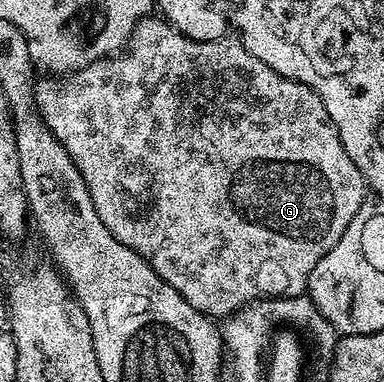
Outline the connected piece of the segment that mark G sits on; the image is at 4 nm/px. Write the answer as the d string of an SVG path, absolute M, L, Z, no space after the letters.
M147 16L134 26L130 41L121 52L109 58L99 58L72 74L43 78L46 79L35 85L34 103L52 136L60 140L68 156L72 156L72 164L80 168L80 176L84 176L84 184L88 184L88 196L92 196L92 204L96 204L96 212L100 220L104 220L104 228L108 228L120 244L140 255L169 286L176 288L176 292L188 300L188 304L192 304L192 308L211 320L225 320L240 307L257 302L259 298L305 295L312 268L316 268L340 236L344 236L348 224L352 224L367 201L366 177L360 168L356 168L352 156L344 152L340 132L328 116L328 108L324 108L320 96L295 78L280 76L280 72L268 68L264 60L256 60L256 56L252 56L237 37L197 42L195 38L181 34L165 18Z

